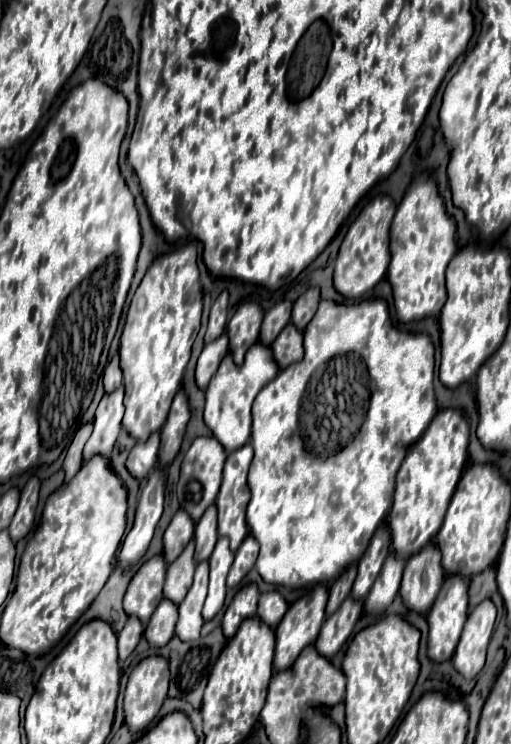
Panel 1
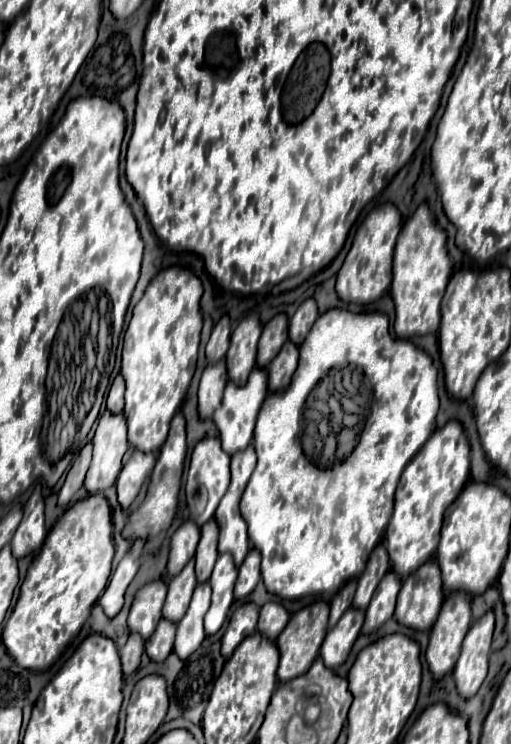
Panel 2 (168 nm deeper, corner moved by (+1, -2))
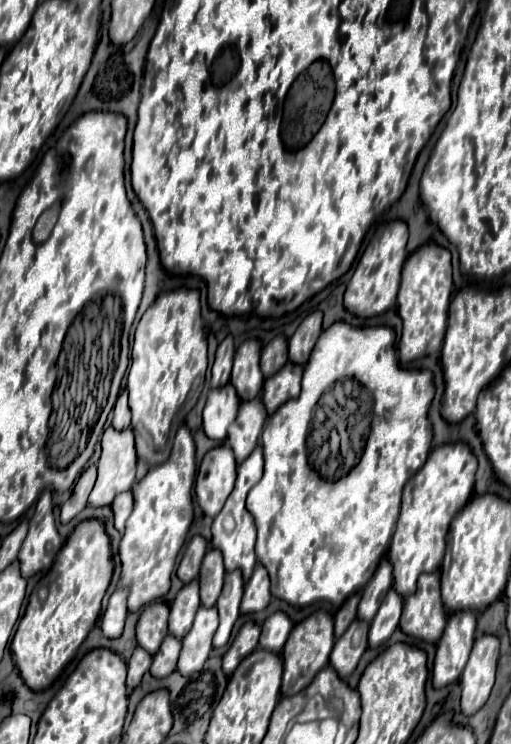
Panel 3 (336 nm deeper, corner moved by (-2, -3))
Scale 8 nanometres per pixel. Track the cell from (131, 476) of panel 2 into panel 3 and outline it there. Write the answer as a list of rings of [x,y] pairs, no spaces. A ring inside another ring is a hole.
[[[121,492],[115,500],[113,500],[113,512],[115,512],[115,528],[119,532],[123,532],[125,522],[129,518],[129,514],[133,512],[133,492]]]

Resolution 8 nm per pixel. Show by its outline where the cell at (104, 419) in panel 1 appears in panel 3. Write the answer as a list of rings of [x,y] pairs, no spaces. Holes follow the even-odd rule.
[[[105,428],[101,436],[101,458],[95,488],[89,494],[91,506],[105,506],[115,500],[117,494],[129,490],[135,482],[135,442],[133,430]]]

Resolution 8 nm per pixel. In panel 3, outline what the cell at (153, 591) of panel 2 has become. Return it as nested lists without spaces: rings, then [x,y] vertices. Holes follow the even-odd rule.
[[[153,602],[143,608],[137,620],[137,642],[149,654],[155,654],[157,646],[167,636],[167,616],[169,616],[167,602]]]

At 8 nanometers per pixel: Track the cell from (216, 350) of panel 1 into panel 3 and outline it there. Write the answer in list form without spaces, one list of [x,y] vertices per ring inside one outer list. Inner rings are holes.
[[[231,384],[219,386],[215,390],[209,390],[207,404],[203,408],[203,430],[213,440],[225,440],[227,428],[237,416],[239,406],[237,392]]]

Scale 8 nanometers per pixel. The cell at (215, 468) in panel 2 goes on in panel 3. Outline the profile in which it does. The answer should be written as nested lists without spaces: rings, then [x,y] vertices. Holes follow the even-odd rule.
[[[221,444],[221,446],[215,446],[211,448],[201,464],[199,464],[199,470],[197,470],[197,478],[195,478],[195,496],[197,496],[197,502],[203,510],[205,516],[217,516],[221,506],[225,504],[225,498],[233,492],[235,488],[235,456],[233,456],[233,450],[227,446],[227,444]]]

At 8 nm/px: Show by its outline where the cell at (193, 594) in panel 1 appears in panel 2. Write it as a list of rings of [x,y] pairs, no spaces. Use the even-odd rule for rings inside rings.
[[[200,583],[192,595],[192,603],[190,603],[184,619],[176,627],[174,653],[178,657],[182,657],[182,661],[186,661],[186,657],[190,657],[190,653],[194,653],[206,637],[202,621],[204,621],[208,607],[210,607],[210,585]]]

